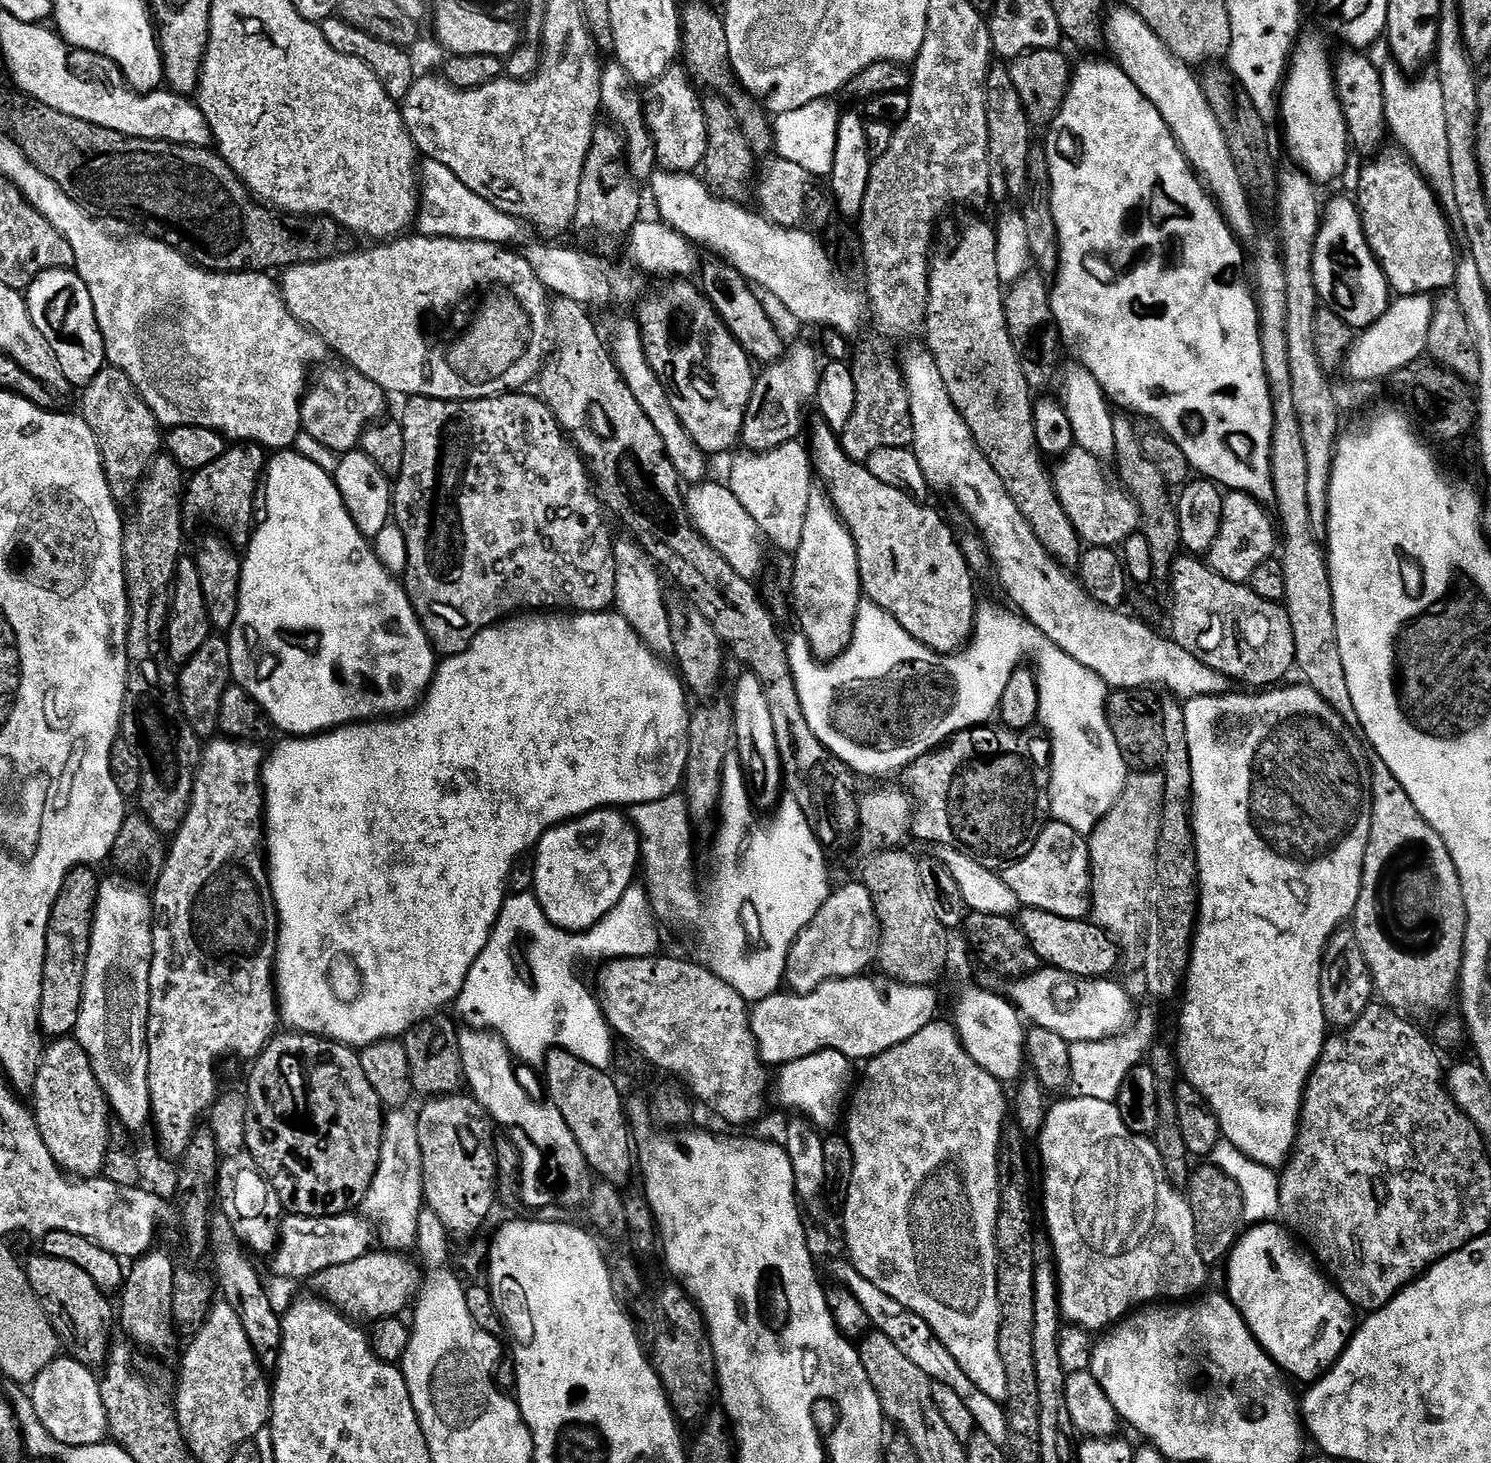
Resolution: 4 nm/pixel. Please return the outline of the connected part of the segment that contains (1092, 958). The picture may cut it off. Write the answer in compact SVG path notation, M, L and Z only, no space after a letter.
M1028 906L1019 913L1018 923L1026 934L1028 943L1036 951L1037 957L1045 965L1063 969L1072 977L1107 977L1112 964L1120 960L1119 950L1112 948L1112 944L1114 945L1112 933L1104 931L1087 919L1064 919L1054 913Z

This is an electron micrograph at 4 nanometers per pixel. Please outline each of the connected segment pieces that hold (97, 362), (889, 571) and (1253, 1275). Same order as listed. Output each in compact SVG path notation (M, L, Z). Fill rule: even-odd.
M52 266L41 272L44 273L26 288L30 318L34 318L34 326L42 330L46 342L50 342L69 385L77 384L77 389L83 390L106 367L104 335L94 314L90 290L86 282L67 267Z
M816 442L810 446L815 473L822 479L832 503L856 541L860 559L860 578L867 599L877 608L889 612L916 639L917 645L935 653L952 654L973 635L976 619L976 584L961 543L956 542L952 528L927 503L908 492L879 481L861 461L852 460L840 442L834 443L833 454L820 461L824 454Z
M1262 1222L1257 1233L1248 1232L1237 1242L1236 1249L1228 1260L1227 1299L1242 1313L1249 1330L1264 1351L1289 1377L1297 1376L1300 1380L1308 1380L1307 1382L1319 1381L1343 1356L1344 1349L1354 1335L1354 1309L1339 1287L1323 1271L1315 1272L1300 1257L1300 1252L1294 1245L1288 1244L1280 1249L1278 1241L1269 1242L1264 1236L1276 1236L1280 1228L1276 1224L1264 1223L1268 1222Z

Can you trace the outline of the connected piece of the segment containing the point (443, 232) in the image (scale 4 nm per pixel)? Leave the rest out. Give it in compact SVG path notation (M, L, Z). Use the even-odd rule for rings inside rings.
M425 157L420 164L422 183L422 213L418 216L417 233L421 236L454 237L459 240L484 241L501 246L520 241L528 230L527 223L519 218L498 211L472 190L448 166L437 159ZM445 224L452 224L446 226Z

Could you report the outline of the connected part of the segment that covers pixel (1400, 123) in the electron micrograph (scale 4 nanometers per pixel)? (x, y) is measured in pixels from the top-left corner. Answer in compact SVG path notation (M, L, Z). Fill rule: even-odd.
M1383 69L1383 90L1385 94L1385 117L1387 127L1395 143L1407 151L1415 165L1428 179L1429 185L1436 189L1437 199L1453 202L1453 174L1451 170L1451 152L1448 140L1448 119L1444 104L1443 87L1437 77L1430 80L1410 82L1401 69Z

